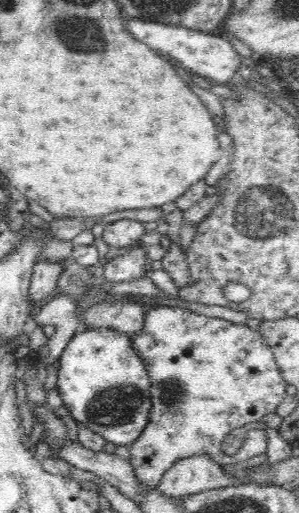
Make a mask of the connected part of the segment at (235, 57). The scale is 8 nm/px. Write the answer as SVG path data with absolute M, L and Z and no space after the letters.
M126 18L125 25L133 38L144 42L153 51L162 54L192 74L199 74L212 83L220 85L229 85L229 80L237 76L236 72L241 66L241 56L233 49L231 41L223 35L209 35L181 26L144 22L133 18Z

